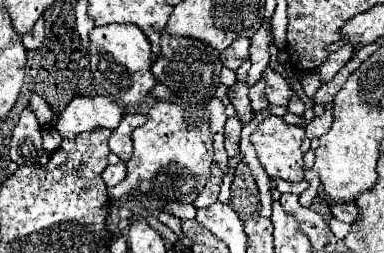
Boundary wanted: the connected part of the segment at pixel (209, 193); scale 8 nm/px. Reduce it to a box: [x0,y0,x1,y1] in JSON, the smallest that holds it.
[192,166,222,208]

